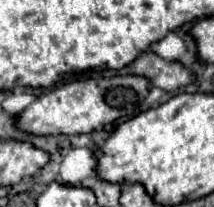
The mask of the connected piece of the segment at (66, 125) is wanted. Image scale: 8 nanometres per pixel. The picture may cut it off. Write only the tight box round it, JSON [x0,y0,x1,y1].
[16,75,150,135]

